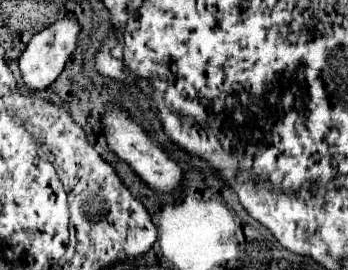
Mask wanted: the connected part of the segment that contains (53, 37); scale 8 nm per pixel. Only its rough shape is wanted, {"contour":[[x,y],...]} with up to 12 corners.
{"contour":[[76,19],[52,23],[20,55],[22,79],[46,89],[78,47]]}

